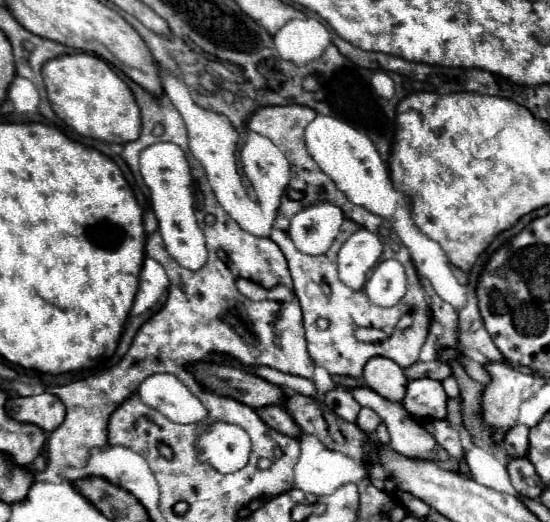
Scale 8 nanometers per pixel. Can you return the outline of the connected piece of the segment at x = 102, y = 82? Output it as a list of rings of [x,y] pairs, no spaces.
[[[70,53],[44,63],[42,79],[54,113],[84,137],[108,143],[136,141],[142,129],[138,103],[126,81],[100,57],[90,53]]]

